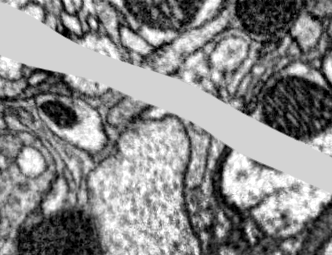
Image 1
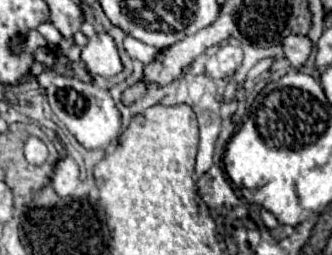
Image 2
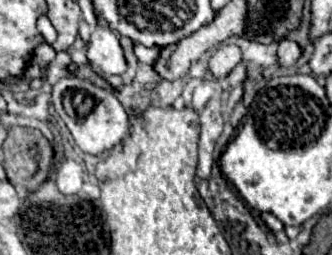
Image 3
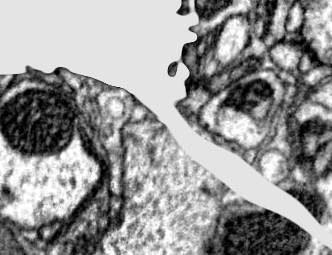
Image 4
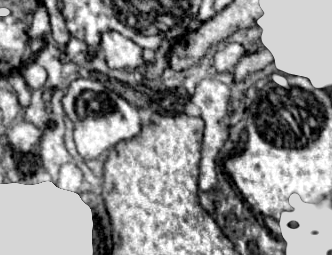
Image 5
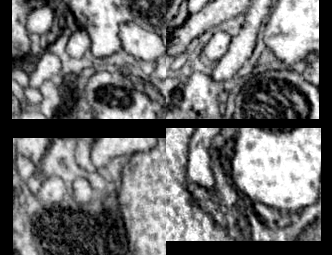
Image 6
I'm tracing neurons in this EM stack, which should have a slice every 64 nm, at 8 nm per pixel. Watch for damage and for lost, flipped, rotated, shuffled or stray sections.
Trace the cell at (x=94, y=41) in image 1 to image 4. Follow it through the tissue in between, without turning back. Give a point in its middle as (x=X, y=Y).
(x=233, y=37)

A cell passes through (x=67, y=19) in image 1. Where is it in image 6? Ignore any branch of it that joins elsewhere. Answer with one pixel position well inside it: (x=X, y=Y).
(x=40, y=23)

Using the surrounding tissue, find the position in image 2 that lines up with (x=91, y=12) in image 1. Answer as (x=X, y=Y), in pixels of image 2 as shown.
(x=89, y=17)

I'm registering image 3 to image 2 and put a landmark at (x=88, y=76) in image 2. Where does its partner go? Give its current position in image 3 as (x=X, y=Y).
(x=88, y=76)

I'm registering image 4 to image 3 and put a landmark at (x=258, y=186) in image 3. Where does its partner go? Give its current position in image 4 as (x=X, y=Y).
(x=66, y=193)

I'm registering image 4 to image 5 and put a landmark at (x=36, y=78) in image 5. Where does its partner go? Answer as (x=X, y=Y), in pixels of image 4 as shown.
(x=303, y=70)

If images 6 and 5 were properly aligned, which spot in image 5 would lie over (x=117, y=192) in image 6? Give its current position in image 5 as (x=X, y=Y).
(x=105, y=182)

